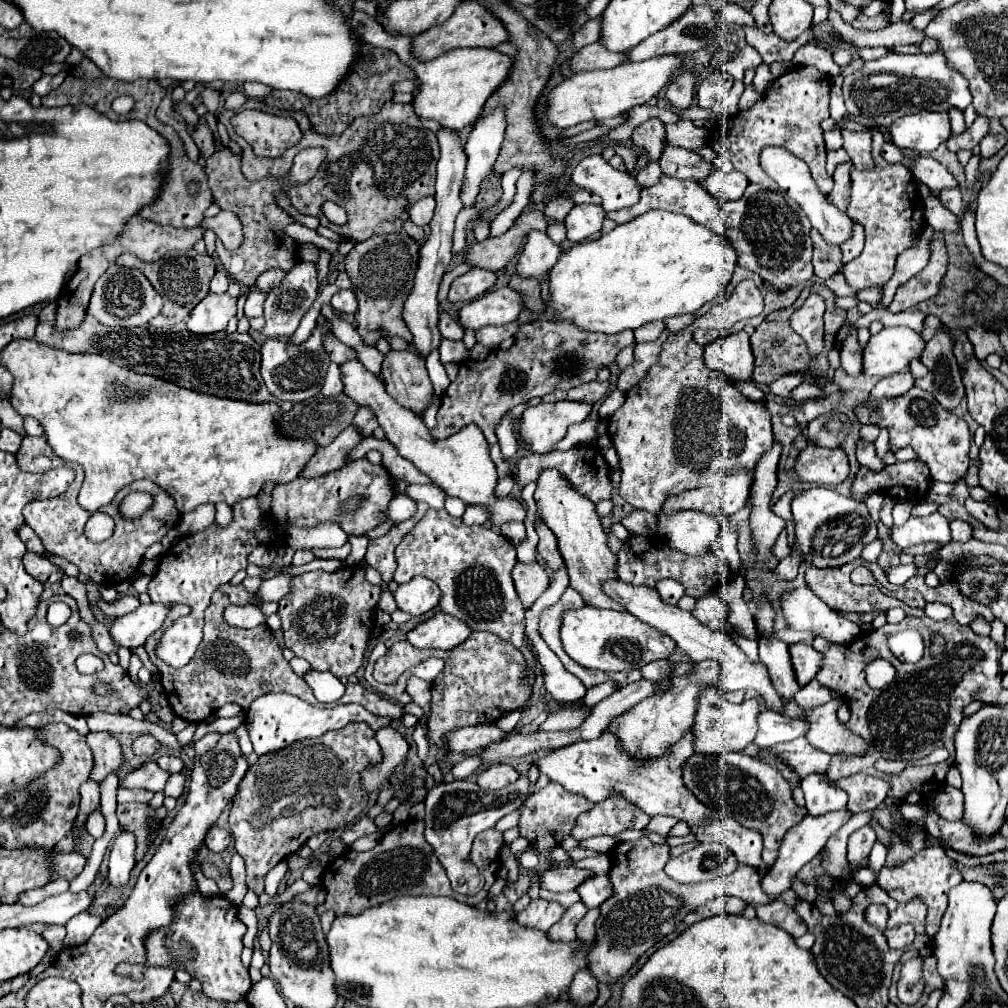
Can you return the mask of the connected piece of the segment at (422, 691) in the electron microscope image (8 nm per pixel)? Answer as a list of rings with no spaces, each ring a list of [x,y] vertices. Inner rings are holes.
[[[411,676],[407,680],[406,691],[409,692],[409,696],[413,698],[413,702],[415,704],[419,704],[421,708],[423,708],[423,718],[421,718],[421,726],[423,726],[423,730],[425,730],[425,738],[427,738],[427,742],[431,744],[431,740],[429,740],[429,728],[427,728],[427,722],[429,722],[429,706],[431,706],[431,694],[429,694],[429,688],[431,688],[431,684],[429,682],[425,682],[416,676]]]

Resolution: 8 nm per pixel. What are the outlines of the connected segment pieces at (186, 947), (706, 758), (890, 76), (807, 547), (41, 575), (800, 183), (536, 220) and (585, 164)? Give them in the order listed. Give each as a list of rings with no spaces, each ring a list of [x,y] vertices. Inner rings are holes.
[[[199,892],[191,894],[177,906],[175,924],[161,928],[149,936],[145,948],[149,950],[147,964],[169,966],[173,970],[185,970],[203,984],[203,992],[209,998],[223,1002],[239,1002],[251,988],[249,972],[241,964],[241,938],[245,926],[237,920],[237,906],[225,898],[203,898]]]
[[[729,752],[729,760],[725,754],[693,754],[681,766],[683,782],[693,796],[715,810],[725,808],[729,816],[745,824],[747,828],[757,830],[763,836],[765,848],[779,850],[783,836],[787,830],[807,816],[807,808],[795,804],[789,782],[781,776],[781,772],[759,758],[747,756],[745,752]]]
[[[941,52],[933,54],[889,54],[885,58],[865,62],[861,70],[845,76],[843,80],[843,96],[849,114],[869,116],[879,126],[889,126],[893,120],[913,114],[919,110],[949,110],[953,106],[965,110],[972,103],[972,95],[967,80],[947,66],[945,56]]]
[[[815,486],[805,494],[797,496],[791,502],[793,522],[795,522],[795,546],[787,558],[779,562],[775,572],[779,578],[795,578],[797,568],[803,560],[809,560],[813,566],[845,566],[861,558],[861,550],[877,536],[877,524],[869,516],[869,510],[863,502],[841,496],[831,488]],[[841,548],[841,552],[839,552]]]
[[[27,552],[23,556],[23,564],[25,564],[25,570],[35,578],[39,580],[41,584],[53,584],[53,582],[59,582],[61,580],[61,572],[59,568],[55,568],[55,564],[51,564],[47,558],[43,556],[37,556],[33,552]]]
[[[767,146],[761,152],[761,168],[779,184],[779,188],[783,192],[787,192],[799,206],[801,210],[807,214],[807,218],[811,220],[813,228],[819,230],[819,234],[829,242],[829,244],[843,244],[849,234],[851,234],[851,218],[841,212],[837,206],[829,204],[827,194],[823,194],[817,186],[817,182],[811,176],[809,166],[797,158],[795,154],[791,154],[787,148],[779,148],[779,146]]]
[[[525,210],[517,222],[497,238],[487,238],[485,242],[477,242],[467,250],[467,262],[485,270],[501,270],[509,264],[509,260],[521,252],[529,232],[547,230],[547,220],[539,210]]]
[[[599,154],[583,158],[575,166],[571,182],[577,184],[579,188],[585,188],[601,196],[605,212],[633,206],[639,200],[639,190],[641,190],[639,182],[629,172],[619,172],[611,168]]]

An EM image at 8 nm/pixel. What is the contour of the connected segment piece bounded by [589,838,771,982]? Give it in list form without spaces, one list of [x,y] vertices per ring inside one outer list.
[[[639,838],[635,842],[621,842],[615,846],[615,850],[611,852],[611,860],[613,860],[613,868],[609,872],[611,884],[613,884],[613,896],[609,900],[605,900],[601,904],[601,914],[597,918],[597,944],[589,954],[589,968],[591,974],[599,980],[599,982],[615,982],[617,978],[625,976],[631,966],[649,950],[653,948],[661,938],[665,938],[667,934],[671,934],[681,920],[697,910],[701,904],[705,904],[711,898],[717,896],[737,896],[749,904],[767,904],[771,902],[769,896],[765,896],[765,892],[761,890],[761,874],[745,864],[737,864],[735,872],[729,876],[719,876],[713,878],[709,882],[699,882],[699,884],[679,884],[675,880],[671,880],[665,872],[663,866],[669,860],[669,844],[653,844],[649,838]]]

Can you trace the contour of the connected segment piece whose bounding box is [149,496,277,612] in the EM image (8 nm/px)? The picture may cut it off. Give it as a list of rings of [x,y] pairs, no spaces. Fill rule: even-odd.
[[[251,496],[231,506],[233,520],[227,526],[219,526],[213,522],[209,528],[199,530],[195,534],[187,534],[179,538],[165,558],[159,560],[159,570],[155,572],[149,584],[149,596],[153,602],[181,602],[191,608],[191,612],[205,612],[209,606],[211,594],[217,586],[229,582],[233,574],[247,568],[249,554],[263,544],[275,544],[275,528],[277,518],[273,510],[267,512],[259,506],[259,498]]]

